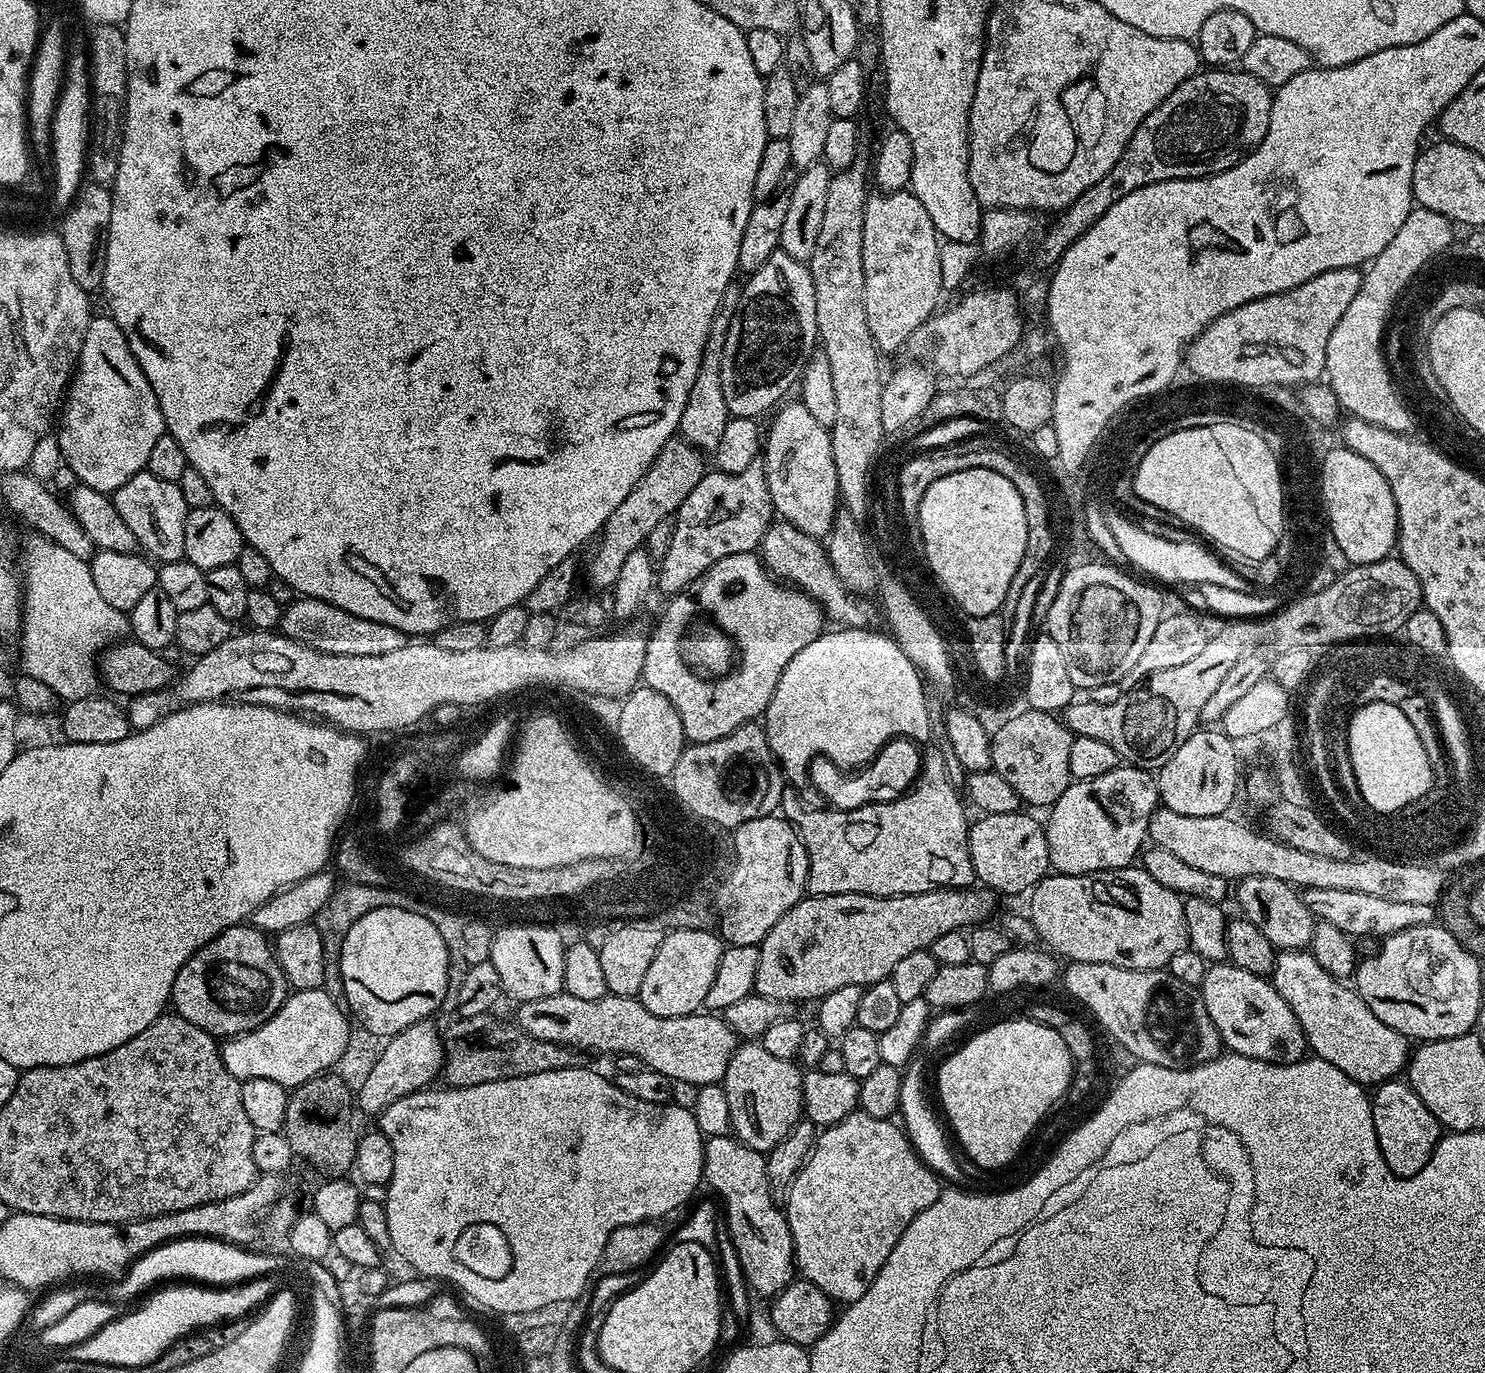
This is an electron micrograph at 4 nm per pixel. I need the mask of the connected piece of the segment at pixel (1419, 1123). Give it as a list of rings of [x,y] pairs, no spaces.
[[[1399,1079],[1387,1080],[1371,1093],[1372,1117],[1374,1118],[1374,1134],[1378,1134],[1378,1146],[1382,1150],[1382,1158],[1386,1158],[1386,1166],[1390,1166],[1393,1176],[1418,1176],[1422,1166],[1430,1162],[1440,1141],[1442,1126],[1426,1110],[1422,1098],[1414,1094],[1407,1083]]]

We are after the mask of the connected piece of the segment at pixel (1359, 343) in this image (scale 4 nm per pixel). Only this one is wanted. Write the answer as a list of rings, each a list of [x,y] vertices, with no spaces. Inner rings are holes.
[[[1350,302],[1350,306],[1346,306],[1346,314],[1338,318],[1338,326],[1334,326],[1334,334],[1330,334],[1330,342],[1326,346],[1326,383],[1336,395],[1341,409],[1349,417],[1357,416],[1391,432],[1408,434],[1413,431],[1412,412],[1404,405],[1403,398],[1396,393],[1396,388],[1392,385],[1392,376],[1388,373],[1388,364],[1384,361],[1384,352],[1380,349],[1384,344],[1384,327],[1388,324],[1390,317],[1387,314],[1366,314],[1366,310],[1362,312],[1356,303]]]

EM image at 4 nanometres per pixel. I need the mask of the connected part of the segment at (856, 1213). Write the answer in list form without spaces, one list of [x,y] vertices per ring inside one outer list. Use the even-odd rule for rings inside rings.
[[[857,1110],[851,1112],[846,1118],[842,1118],[842,1122],[827,1125],[817,1135],[814,1150],[808,1161],[802,1166],[802,1170],[794,1178],[792,1189],[788,1195],[786,1215],[794,1242],[797,1273],[814,1286],[818,1286],[818,1290],[825,1292],[832,1301],[840,1303],[841,1300],[841,1305],[844,1306],[854,1303],[858,1298],[862,1298],[862,1294],[866,1294],[866,1290],[870,1290],[870,1282],[874,1282],[878,1270],[882,1270],[886,1258],[890,1258],[890,1250],[894,1250],[894,1246],[898,1246],[898,1238],[902,1238],[902,1230],[906,1230],[906,1226],[910,1226],[910,1222],[914,1222],[914,1218],[918,1218],[918,1214],[922,1214],[922,1210],[926,1210],[926,1206],[934,1206],[941,1191],[940,1176],[924,1164],[922,1157],[912,1147],[907,1133],[899,1123],[882,1118],[870,1118],[870,1114]]]

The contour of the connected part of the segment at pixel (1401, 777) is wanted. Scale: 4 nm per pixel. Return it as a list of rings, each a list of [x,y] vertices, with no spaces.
[[[1375,701],[1372,704],[1357,707],[1348,722],[1348,740],[1351,749],[1350,761],[1358,770],[1358,790],[1366,790],[1368,800],[1373,800],[1376,808],[1400,811],[1412,805],[1414,797],[1428,788],[1432,781],[1432,763],[1426,758],[1426,750],[1422,746],[1422,738],[1418,738],[1418,730],[1410,726],[1410,718],[1402,714],[1399,704],[1387,704]]]

